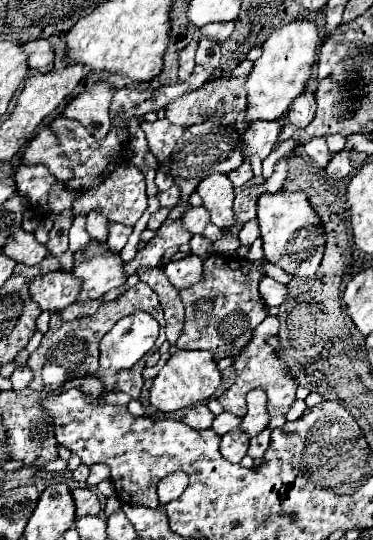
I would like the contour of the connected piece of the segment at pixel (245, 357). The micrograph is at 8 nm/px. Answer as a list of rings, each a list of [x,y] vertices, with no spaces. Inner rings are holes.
[[[268,316],[256,330],[254,330],[254,336],[252,340],[248,342],[246,348],[240,350],[240,354],[236,356],[234,360],[234,368],[238,372],[236,376],[236,382],[222,394],[218,396],[218,402],[224,406],[226,412],[230,414],[236,414],[236,416],[244,416],[246,414],[246,394],[248,390],[254,390],[254,388],[262,388],[266,390],[268,394],[268,414],[270,416],[278,416],[278,414],[288,414],[290,406],[294,404],[296,400],[296,388],[298,388],[298,382],[294,378],[290,378],[286,374],[286,366],[278,360],[278,356],[274,354],[274,350],[266,344],[266,336],[270,334],[278,334],[278,318],[276,316]]]

